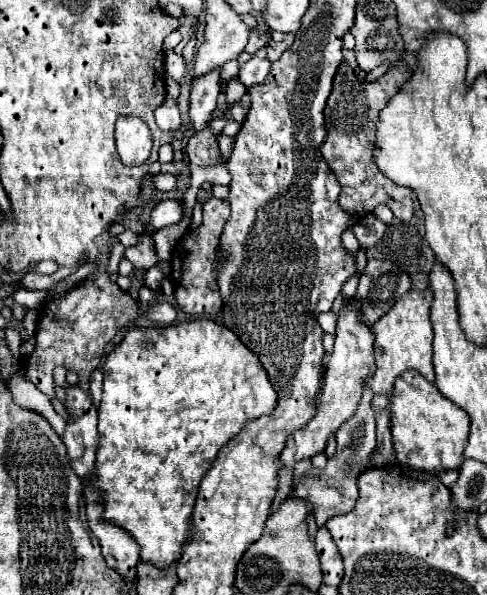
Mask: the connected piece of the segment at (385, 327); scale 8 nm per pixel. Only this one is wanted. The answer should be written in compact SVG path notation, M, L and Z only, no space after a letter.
M409 290L405 296L401 296L393 308L377 320L371 330L375 334L375 374L369 380L369 388L375 394L391 394L395 380L407 372L407 370L417 370L423 374L431 384L435 382L435 372L431 364L431 344L433 344L433 326L429 320L429 308L431 308L433 294L431 290Z

